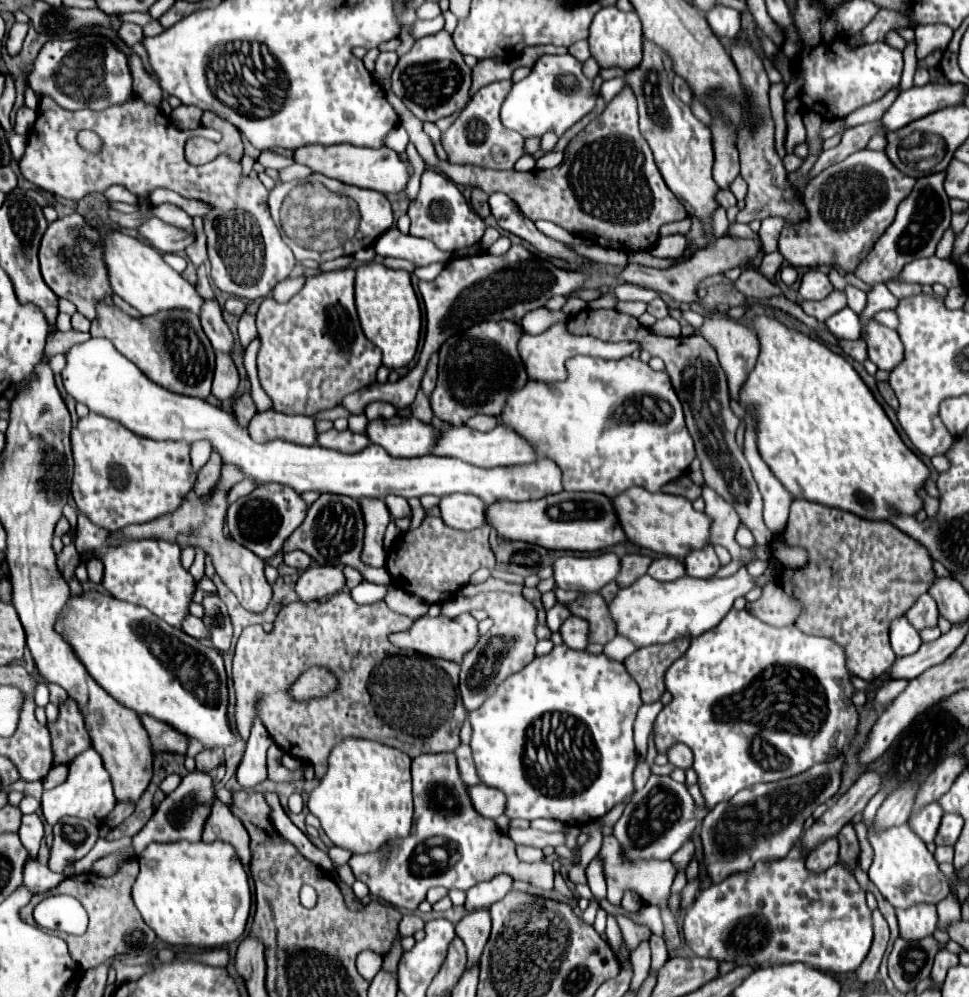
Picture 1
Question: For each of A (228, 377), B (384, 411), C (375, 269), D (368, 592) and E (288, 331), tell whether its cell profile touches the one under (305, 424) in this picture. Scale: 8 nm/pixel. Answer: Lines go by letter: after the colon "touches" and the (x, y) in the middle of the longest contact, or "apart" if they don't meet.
A: apart
B: apart
C: apart
D: apart
E: touches (293, 412)

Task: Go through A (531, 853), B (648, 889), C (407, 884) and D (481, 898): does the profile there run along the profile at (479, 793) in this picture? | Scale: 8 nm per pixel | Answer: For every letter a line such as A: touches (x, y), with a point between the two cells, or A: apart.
A: apart
B: apart
C: touches (473, 806)
D: apart

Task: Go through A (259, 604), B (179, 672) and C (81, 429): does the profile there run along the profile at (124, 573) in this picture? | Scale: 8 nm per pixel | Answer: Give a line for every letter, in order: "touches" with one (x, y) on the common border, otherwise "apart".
A: touches (142, 537)
B: touches (147, 609)
C: touches (93, 520)

